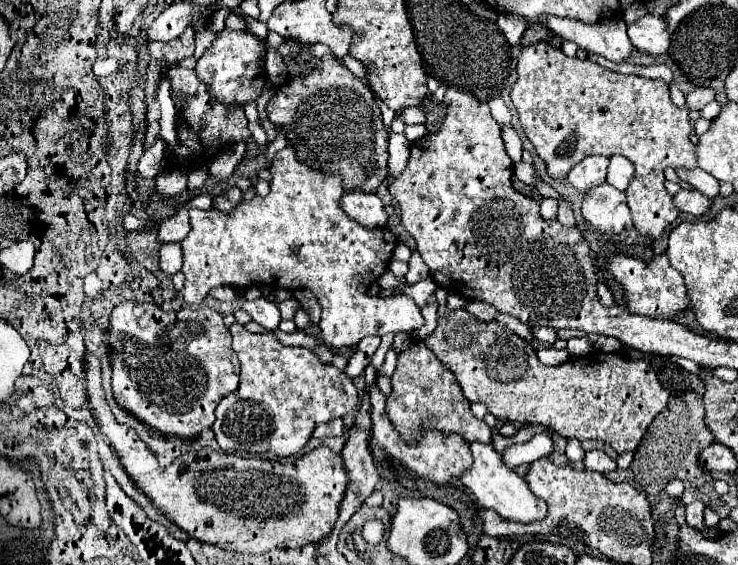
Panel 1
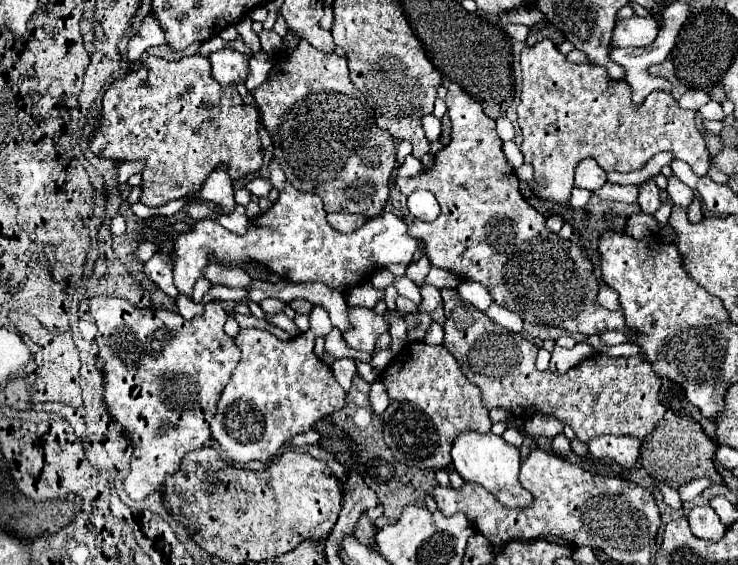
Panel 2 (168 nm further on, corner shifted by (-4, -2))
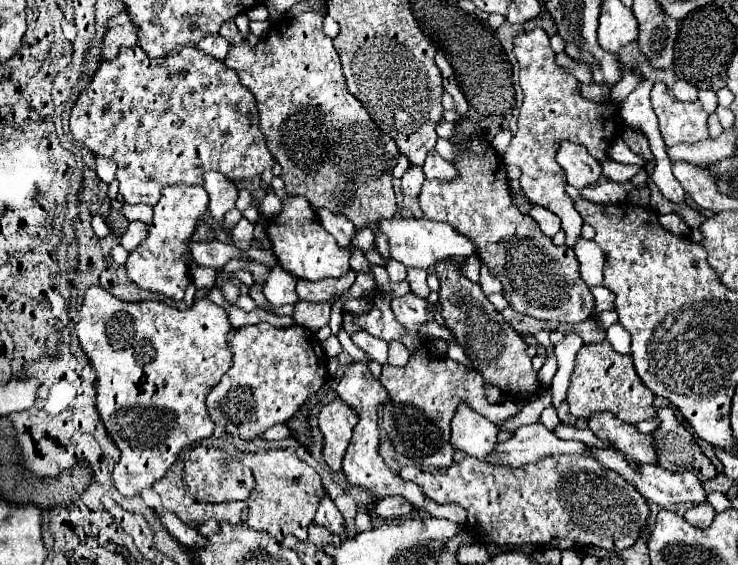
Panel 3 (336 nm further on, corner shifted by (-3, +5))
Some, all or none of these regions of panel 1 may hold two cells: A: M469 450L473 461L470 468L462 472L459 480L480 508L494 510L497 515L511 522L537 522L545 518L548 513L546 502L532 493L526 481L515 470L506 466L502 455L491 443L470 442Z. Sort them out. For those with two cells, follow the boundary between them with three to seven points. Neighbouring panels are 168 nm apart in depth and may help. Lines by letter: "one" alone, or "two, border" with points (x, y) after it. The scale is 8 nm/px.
A: one

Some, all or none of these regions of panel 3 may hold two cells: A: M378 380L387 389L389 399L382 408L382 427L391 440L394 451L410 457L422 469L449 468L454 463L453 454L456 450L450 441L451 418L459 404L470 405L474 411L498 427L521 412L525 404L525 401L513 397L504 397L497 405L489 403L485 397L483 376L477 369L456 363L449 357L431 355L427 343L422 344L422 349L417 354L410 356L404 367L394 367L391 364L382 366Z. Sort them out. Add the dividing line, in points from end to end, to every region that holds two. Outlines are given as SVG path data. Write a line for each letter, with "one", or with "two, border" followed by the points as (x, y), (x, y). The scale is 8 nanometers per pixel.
A: one

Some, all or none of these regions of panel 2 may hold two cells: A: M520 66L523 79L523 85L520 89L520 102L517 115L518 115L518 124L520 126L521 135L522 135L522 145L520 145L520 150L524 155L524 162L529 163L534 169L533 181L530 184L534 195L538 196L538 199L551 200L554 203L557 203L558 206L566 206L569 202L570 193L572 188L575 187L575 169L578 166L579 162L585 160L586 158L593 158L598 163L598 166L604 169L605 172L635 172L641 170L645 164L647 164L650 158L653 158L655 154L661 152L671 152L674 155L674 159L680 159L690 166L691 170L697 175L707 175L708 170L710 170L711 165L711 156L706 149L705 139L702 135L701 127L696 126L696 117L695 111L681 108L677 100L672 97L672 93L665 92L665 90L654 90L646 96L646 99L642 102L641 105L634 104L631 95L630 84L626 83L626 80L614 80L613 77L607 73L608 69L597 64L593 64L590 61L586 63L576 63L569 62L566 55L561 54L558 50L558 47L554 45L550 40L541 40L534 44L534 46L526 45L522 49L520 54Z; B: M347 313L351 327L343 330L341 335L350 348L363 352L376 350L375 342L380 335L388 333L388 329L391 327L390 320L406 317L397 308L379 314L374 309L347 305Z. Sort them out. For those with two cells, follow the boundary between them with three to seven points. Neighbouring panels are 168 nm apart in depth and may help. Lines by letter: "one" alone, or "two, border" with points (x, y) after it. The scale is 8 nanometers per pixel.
A: one
B: one

